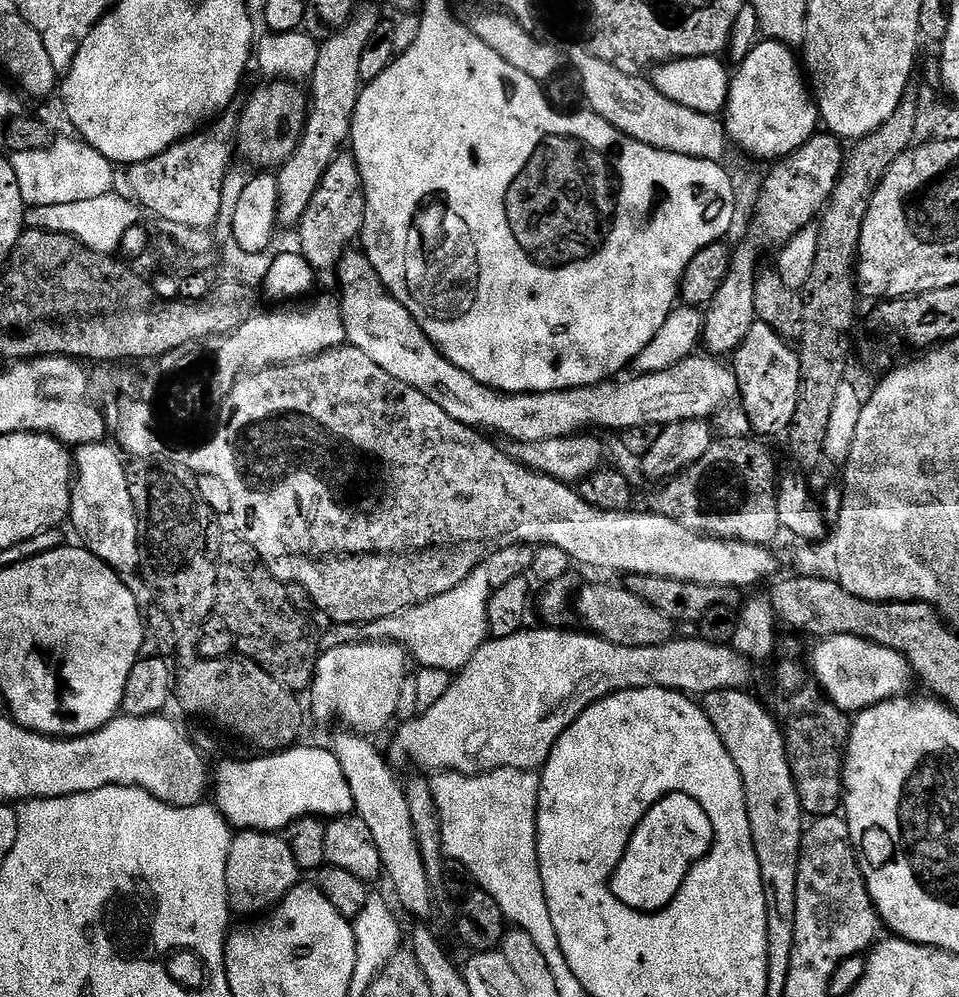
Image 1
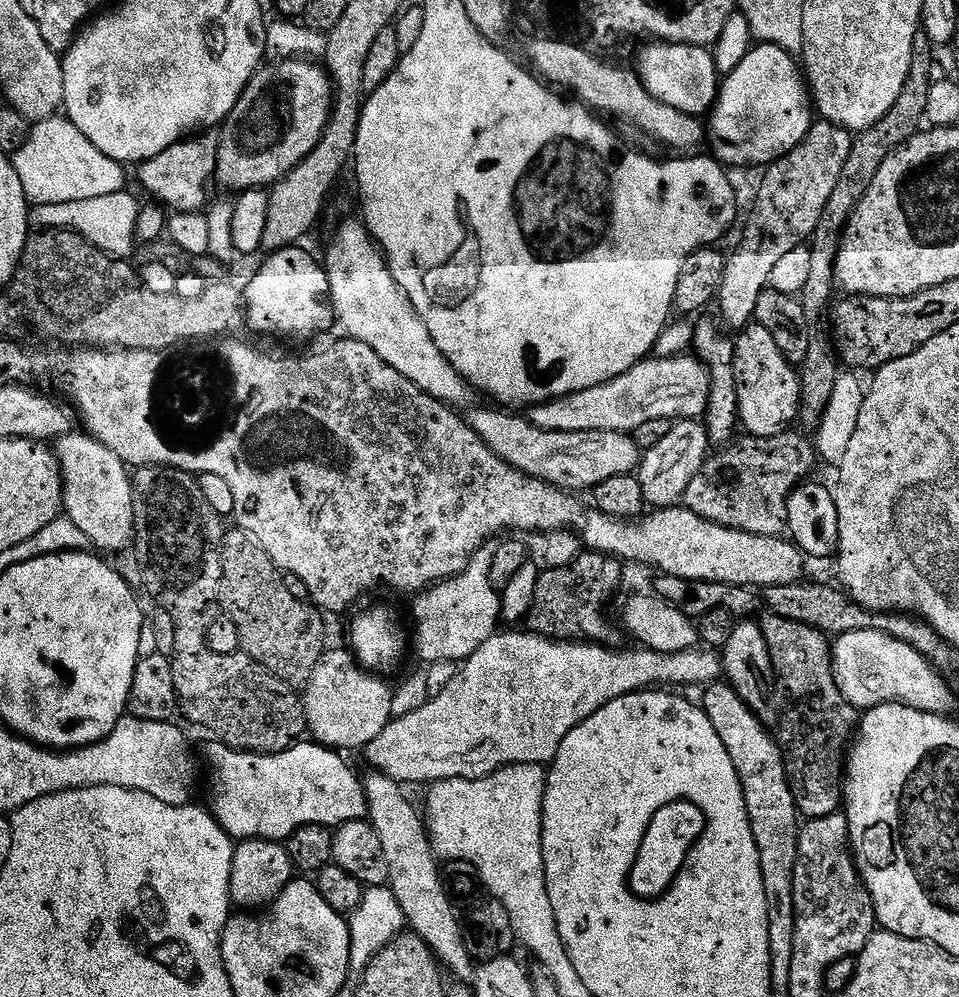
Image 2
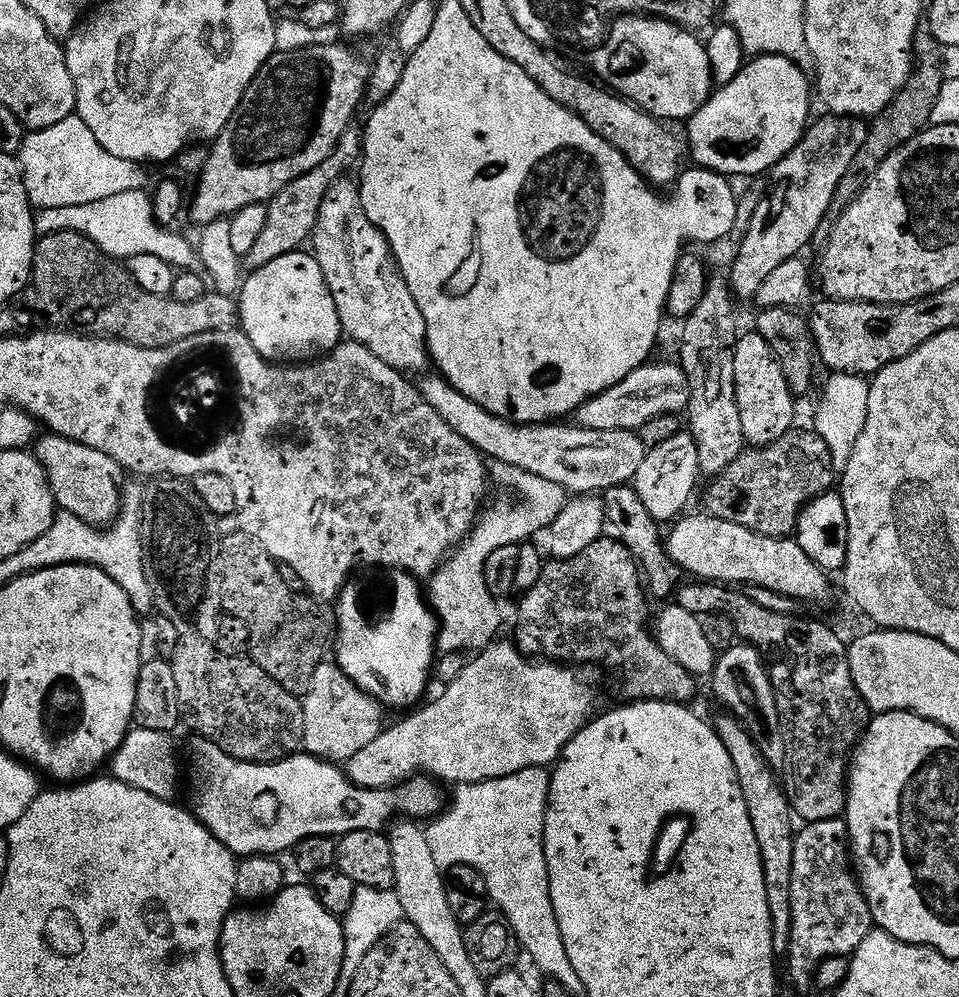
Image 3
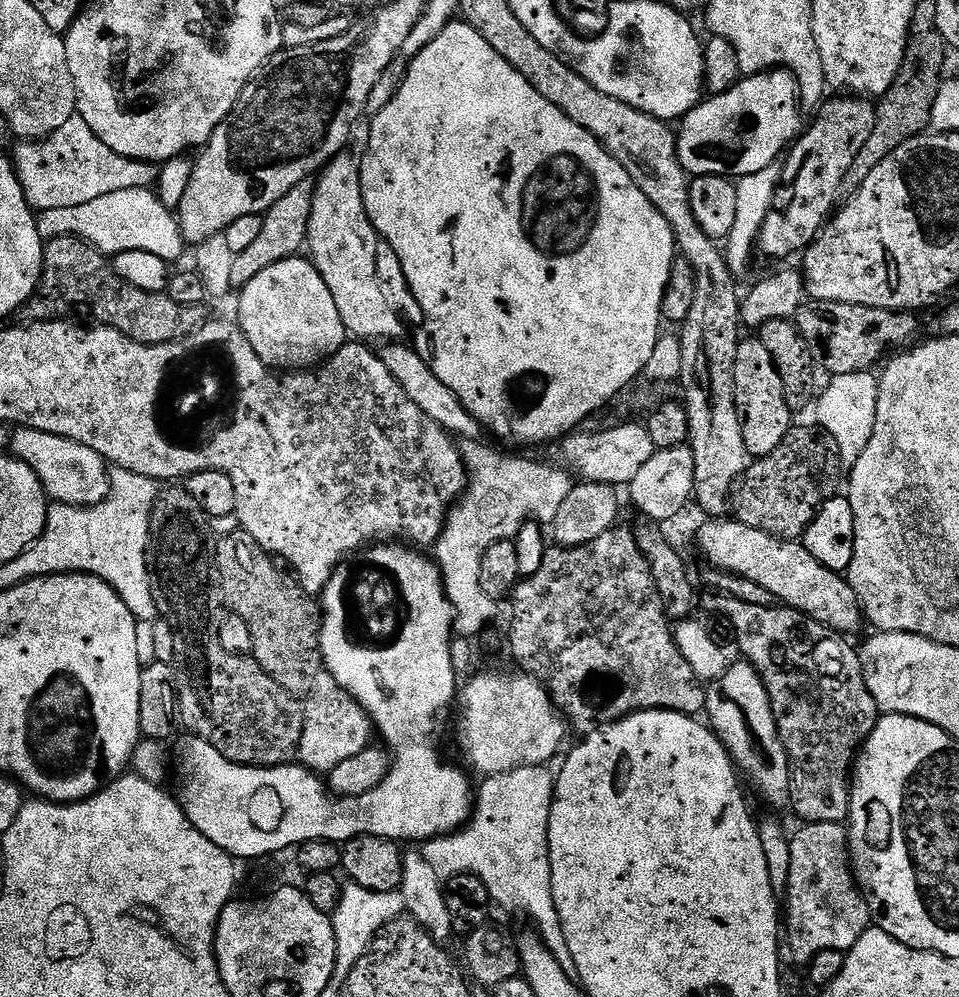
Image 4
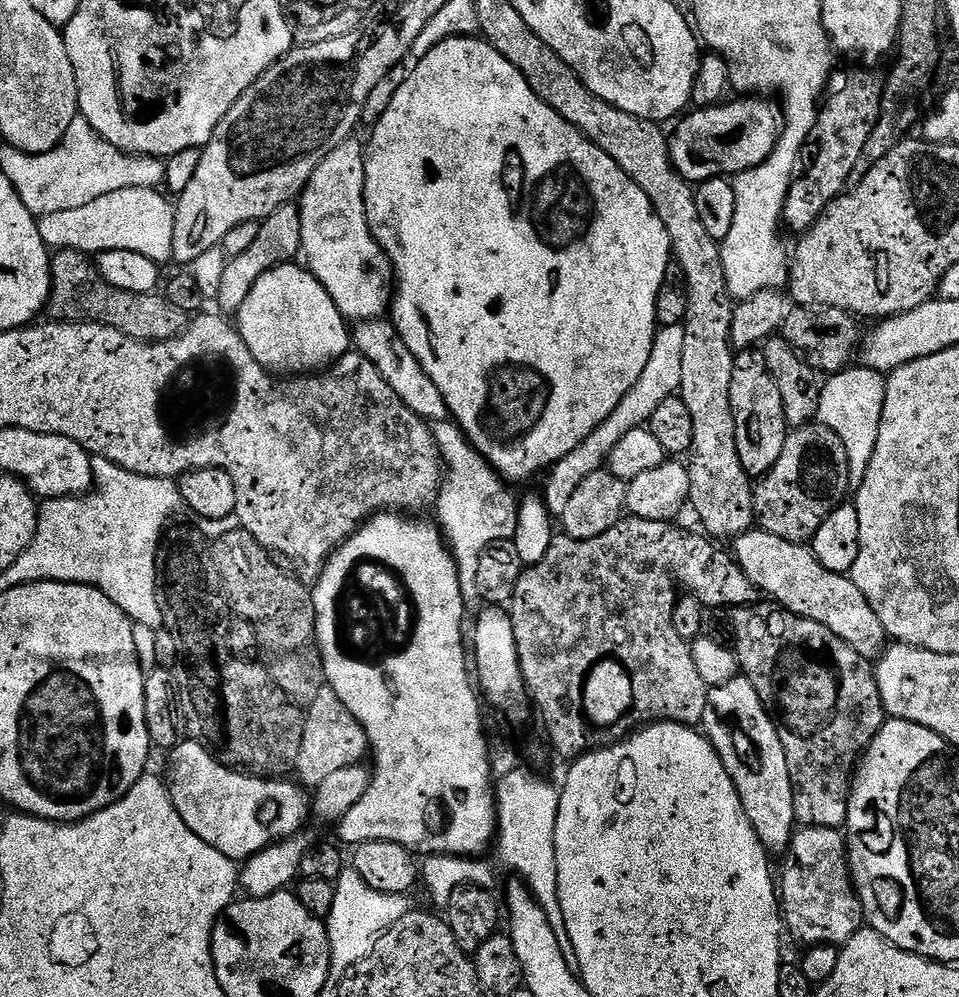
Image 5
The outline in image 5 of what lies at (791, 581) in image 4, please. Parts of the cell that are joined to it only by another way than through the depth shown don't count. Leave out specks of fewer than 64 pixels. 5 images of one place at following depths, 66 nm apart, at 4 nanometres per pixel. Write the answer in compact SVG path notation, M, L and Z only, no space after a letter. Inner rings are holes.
M763 530L744 532L735 537L734 544L734 559L746 578L750 578L765 597L771 598L781 608L825 624L831 632L838 634L838 638L853 646L885 643L882 622L878 622L878 614L874 614L862 590L854 586L851 575L826 570L811 547L786 542L786 538L778 538Z

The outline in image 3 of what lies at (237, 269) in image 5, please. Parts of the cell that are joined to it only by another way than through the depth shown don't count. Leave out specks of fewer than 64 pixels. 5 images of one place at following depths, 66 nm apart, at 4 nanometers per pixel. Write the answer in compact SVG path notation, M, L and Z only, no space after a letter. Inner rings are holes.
M353 126L342 134L340 144L326 158L326 162L322 162L322 166L314 166L314 170L310 170L310 174L302 174L302 178L294 178L290 186L283 188L273 200L268 201L266 226L262 230L262 235L258 237L258 242L254 242L250 254L243 256L243 267L255 270L274 262L274 258L282 258L282 254L301 251L311 241L316 231L318 214L322 210L322 202L330 186L347 173L344 172L347 168L355 169L361 156L362 132L359 127Z

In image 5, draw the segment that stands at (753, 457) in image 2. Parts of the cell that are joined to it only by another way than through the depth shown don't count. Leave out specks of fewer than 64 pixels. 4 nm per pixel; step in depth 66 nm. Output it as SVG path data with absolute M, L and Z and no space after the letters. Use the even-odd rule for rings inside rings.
M819 422L793 428L782 446L782 454L778 454L778 462L755 481L752 489L755 523L763 531L786 538L786 542L807 545L828 515L849 499L851 480L846 446L842 446L842 438L834 430Z

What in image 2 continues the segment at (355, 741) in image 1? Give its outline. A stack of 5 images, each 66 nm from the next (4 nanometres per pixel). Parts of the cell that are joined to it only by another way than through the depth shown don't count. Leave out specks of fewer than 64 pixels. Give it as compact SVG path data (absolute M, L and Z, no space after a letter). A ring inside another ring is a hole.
M373 771L367 775L362 791L367 798L368 821L381 839L386 857L388 887L402 907L407 925L423 938L437 961L445 969L450 968L457 981L473 981L476 966L466 950L461 919L459 915L456 916L451 895L442 884L444 878L421 813L419 816L403 793L403 787L389 776Z

